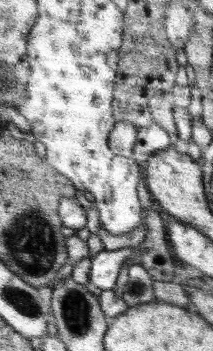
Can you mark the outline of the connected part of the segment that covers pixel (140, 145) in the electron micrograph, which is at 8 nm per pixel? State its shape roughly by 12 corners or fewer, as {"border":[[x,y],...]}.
{"border":[[153,122],[138,129],[132,159],[146,165],[166,149],[168,132]]}

